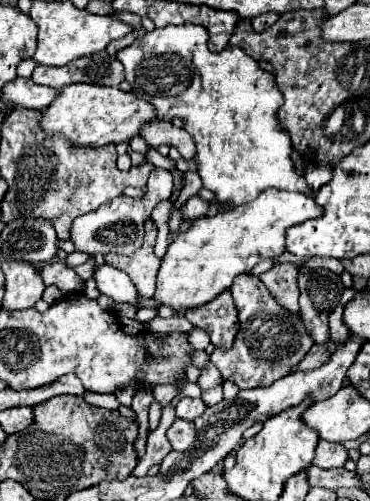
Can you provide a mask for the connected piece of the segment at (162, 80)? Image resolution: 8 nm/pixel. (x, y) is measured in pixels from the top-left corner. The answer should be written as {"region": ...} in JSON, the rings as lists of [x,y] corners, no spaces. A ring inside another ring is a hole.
{"region":[[[168,25],[146,33],[142,39],[136,39],[130,47],[120,49],[116,57],[124,65],[126,81],[132,85],[132,93],[138,99],[154,105],[160,119],[172,121],[178,117],[184,121],[184,131],[190,133],[196,143],[196,155],[192,161],[196,163],[204,189],[210,189],[216,195],[216,201],[240,205],[252,201],[270,187],[294,189],[312,195],[312,189],[304,177],[294,169],[290,157],[290,135],[278,121],[282,91],[278,89],[274,75],[260,69],[258,63],[238,47],[226,47],[220,53],[210,53],[206,39],[208,31],[202,25]]]}

